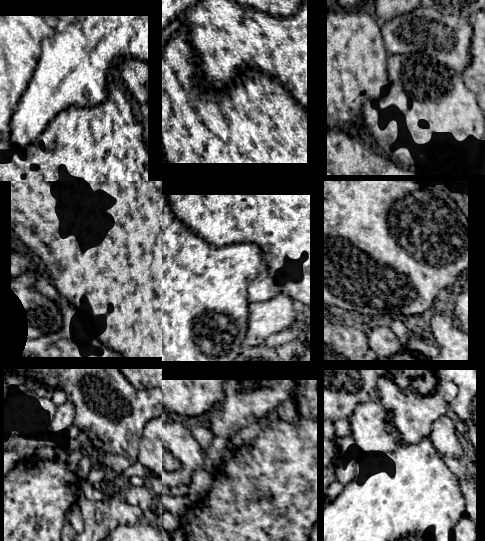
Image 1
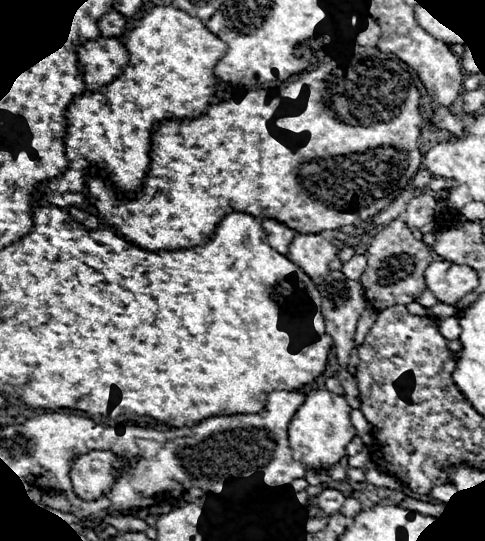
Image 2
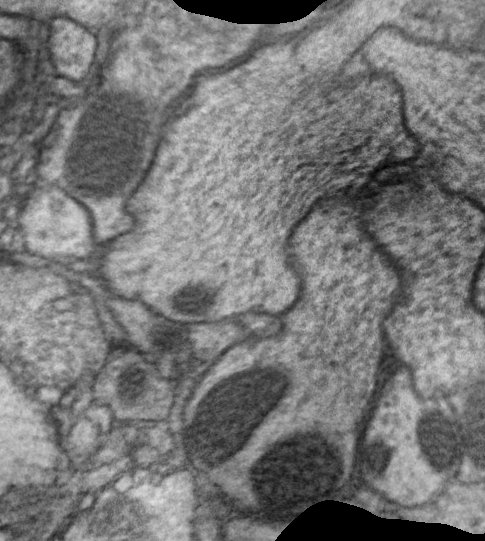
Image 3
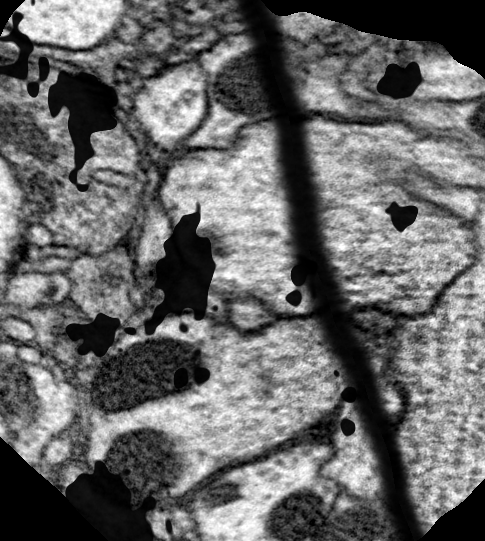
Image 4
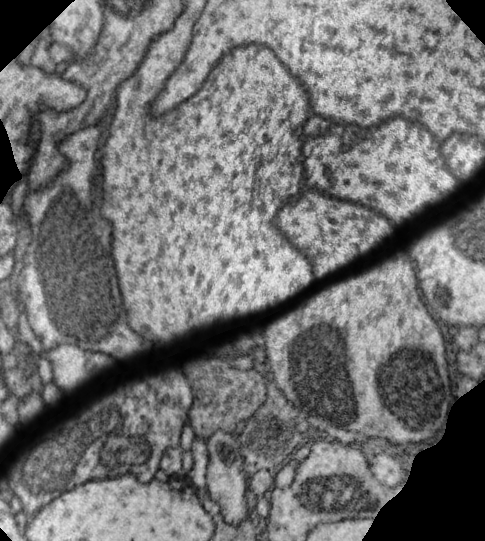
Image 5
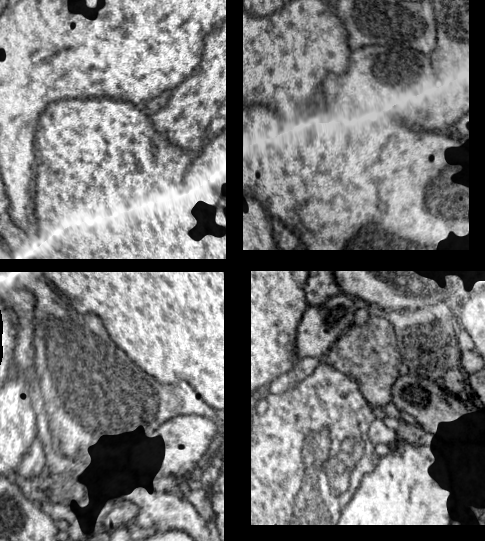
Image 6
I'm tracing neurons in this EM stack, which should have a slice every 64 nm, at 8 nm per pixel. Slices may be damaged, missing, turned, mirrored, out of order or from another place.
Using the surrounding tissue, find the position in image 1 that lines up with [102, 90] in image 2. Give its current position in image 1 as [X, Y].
[246, 10]

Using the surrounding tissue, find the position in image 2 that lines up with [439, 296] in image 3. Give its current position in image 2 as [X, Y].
[146, 94]

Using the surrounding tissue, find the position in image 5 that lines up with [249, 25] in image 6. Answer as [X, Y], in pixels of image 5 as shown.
[433, 165]

